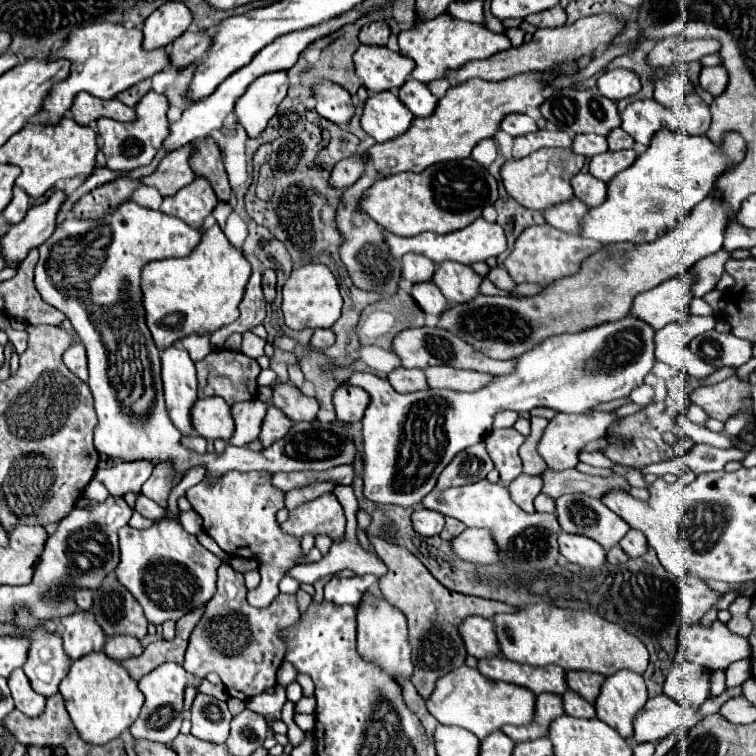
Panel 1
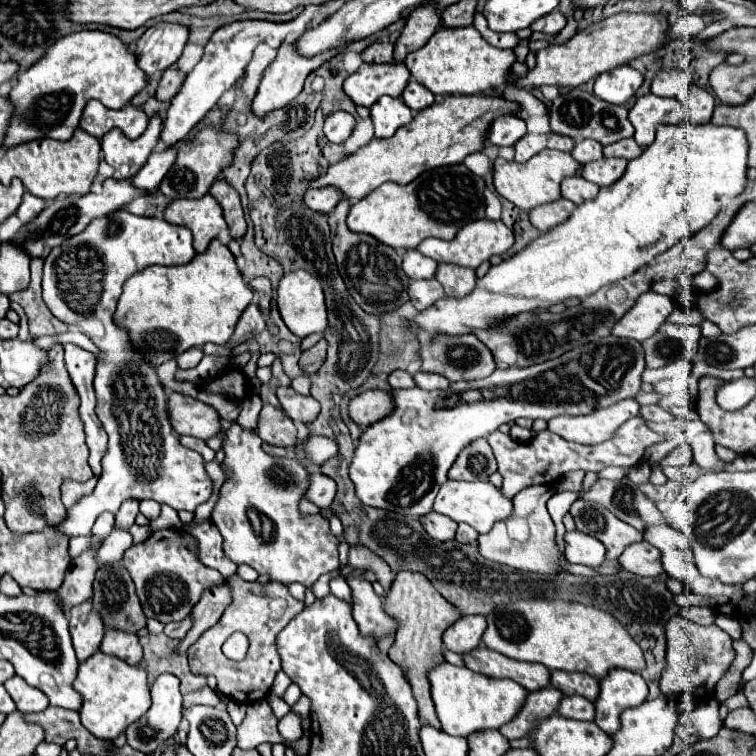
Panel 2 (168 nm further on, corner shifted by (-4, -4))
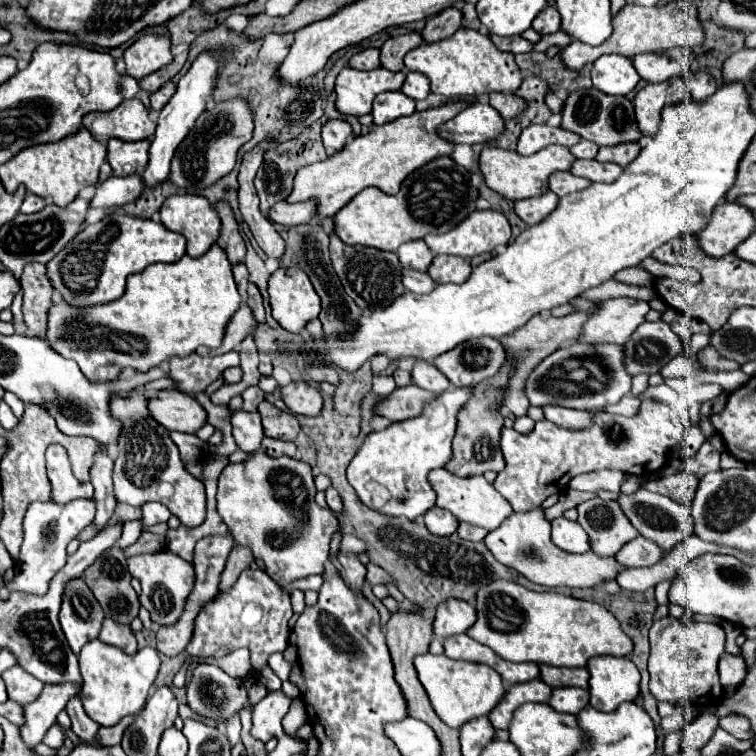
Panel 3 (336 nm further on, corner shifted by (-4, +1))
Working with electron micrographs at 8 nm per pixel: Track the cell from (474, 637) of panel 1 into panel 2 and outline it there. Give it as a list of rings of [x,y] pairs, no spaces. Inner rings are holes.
[[[465,615],[449,625],[443,633],[443,645],[455,653],[473,651],[481,643],[481,635],[485,631],[485,617],[483,615]]]

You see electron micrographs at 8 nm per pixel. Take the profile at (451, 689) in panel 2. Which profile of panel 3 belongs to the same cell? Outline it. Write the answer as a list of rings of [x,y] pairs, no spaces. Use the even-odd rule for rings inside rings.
[[[423,654],[415,658],[415,668],[437,716],[447,726],[457,728],[457,730],[473,718],[489,716],[493,706],[497,706],[507,692],[501,676],[497,676],[497,672],[493,672],[493,668],[485,664],[473,664],[473,662],[451,660],[447,656]]]

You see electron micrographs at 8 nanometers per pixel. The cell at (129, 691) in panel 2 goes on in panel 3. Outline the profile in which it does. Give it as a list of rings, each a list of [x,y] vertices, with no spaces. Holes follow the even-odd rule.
[[[91,640],[79,654],[79,670],[83,676],[81,700],[87,716],[101,726],[115,726],[121,718],[141,712],[147,702],[149,688],[159,672],[159,656],[153,648],[143,648],[135,656],[127,656],[115,646]]]

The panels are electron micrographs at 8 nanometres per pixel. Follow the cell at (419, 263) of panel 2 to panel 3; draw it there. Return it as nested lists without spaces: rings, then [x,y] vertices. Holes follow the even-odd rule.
[[[415,240],[415,242],[405,242],[403,246],[399,246],[397,256],[403,268],[427,272],[435,254],[423,244],[423,240]]]

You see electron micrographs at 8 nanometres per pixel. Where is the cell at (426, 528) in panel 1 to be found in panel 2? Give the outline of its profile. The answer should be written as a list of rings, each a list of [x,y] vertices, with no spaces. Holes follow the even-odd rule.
[[[435,511],[421,517],[421,525],[437,541],[449,541],[449,539],[455,537],[455,531],[457,531],[457,523],[453,519],[445,517],[445,515],[439,515]]]

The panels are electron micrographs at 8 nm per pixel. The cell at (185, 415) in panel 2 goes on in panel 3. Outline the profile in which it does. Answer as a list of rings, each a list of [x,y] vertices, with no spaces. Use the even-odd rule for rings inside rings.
[[[175,388],[159,390],[155,396],[151,396],[149,412],[167,430],[195,434],[207,424],[207,412],[203,406],[193,396]]]

